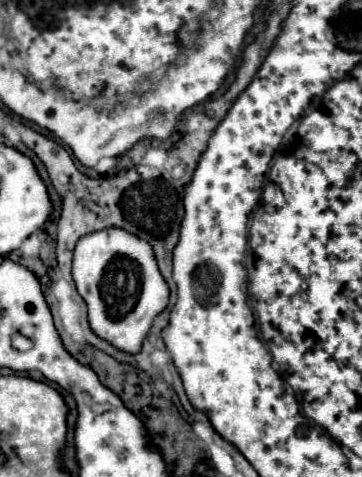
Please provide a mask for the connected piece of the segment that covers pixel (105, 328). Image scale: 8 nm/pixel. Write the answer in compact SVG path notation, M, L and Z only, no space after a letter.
M121 227L101 229L77 241L73 281L87 303L93 333L127 353L137 353L141 349L153 317L169 303L169 285L159 271L153 247Z

